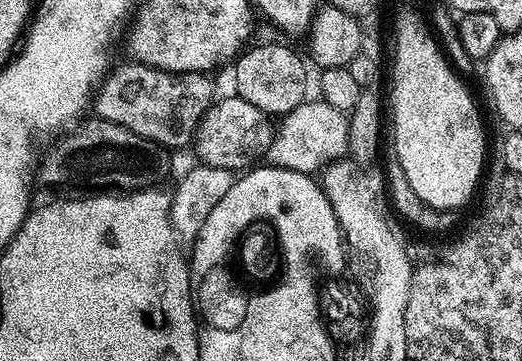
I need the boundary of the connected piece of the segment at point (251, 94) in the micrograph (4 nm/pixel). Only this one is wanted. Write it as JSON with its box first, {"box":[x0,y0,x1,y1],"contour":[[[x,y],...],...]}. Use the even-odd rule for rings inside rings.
{"box":[234,45,308,115],"contour":[[[253,45],[240,52],[234,62],[234,92],[268,115],[284,115],[293,111],[308,96],[307,69],[302,59],[287,45]]]}

